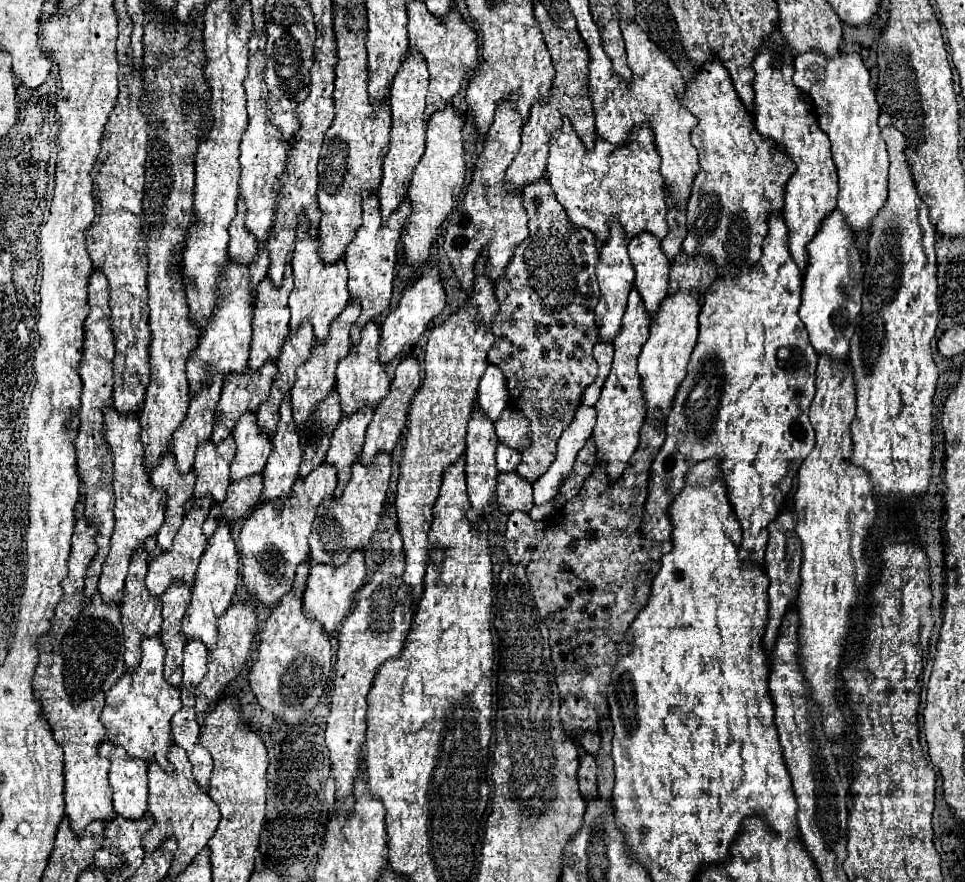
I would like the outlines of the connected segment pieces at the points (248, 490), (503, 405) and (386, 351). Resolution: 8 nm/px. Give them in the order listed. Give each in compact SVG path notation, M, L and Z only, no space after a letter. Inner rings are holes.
M250 476L240 482L232 482L228 486L226 500L222 504L222 516L224 520L234 526L238 524L254 506L260 502L262 492L262 476Z
M490 364L478 386L478 408L490 422L498 422L502 410L508 408L508 388L502 370Z
M430 266L418 280L414 280L402 294L400 304L396 306L396 310L392 310L388 314L388 318L382 324L382 334L380 334L380 364L390 364L398 354L402 354L406 350L406 346L416 344L416 340L422 336L422 332L426 330L426 326L430 324L430 320L434 316L438 316L446 306L446 294L444 294L444 286L440 282L438 270L434 266Z

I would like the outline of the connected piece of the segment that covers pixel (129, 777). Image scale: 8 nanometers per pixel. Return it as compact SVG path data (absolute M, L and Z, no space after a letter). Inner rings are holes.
M102 742L98 752L112 762L110 772L108 772L108 780L110 780L110 786L114 790L116 814L120 814L128 820L142 818L148 810L146 808L146 800L148 800L148 766L146 766L146 762L142 762L138 758L128 758L126 750L122 750L122 746L114 746L112 742Z

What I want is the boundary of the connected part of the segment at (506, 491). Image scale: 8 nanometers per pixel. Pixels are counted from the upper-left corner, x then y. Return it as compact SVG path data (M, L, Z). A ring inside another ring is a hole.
M516 472L498 474L496 498L498 498L500 510L504 514L510 514L514 510L530 512L530 508L534 506L534 502L532 502L532 486L526 480L522 480Z

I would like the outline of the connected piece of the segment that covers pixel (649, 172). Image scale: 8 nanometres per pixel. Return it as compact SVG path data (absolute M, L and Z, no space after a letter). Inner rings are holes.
M564 118L564 126L552 134L546 168L554 196L564 206L572 226L590 230L596 240L604 244L608 238L610 220L616 218L626 230L628 240L640 232L648 232L662 240L668 234L668 208L664 178L660 176L660 160L654 134L648 126L634 130L624 146L614 146L598 138L594 148L586 150L570 120Z

